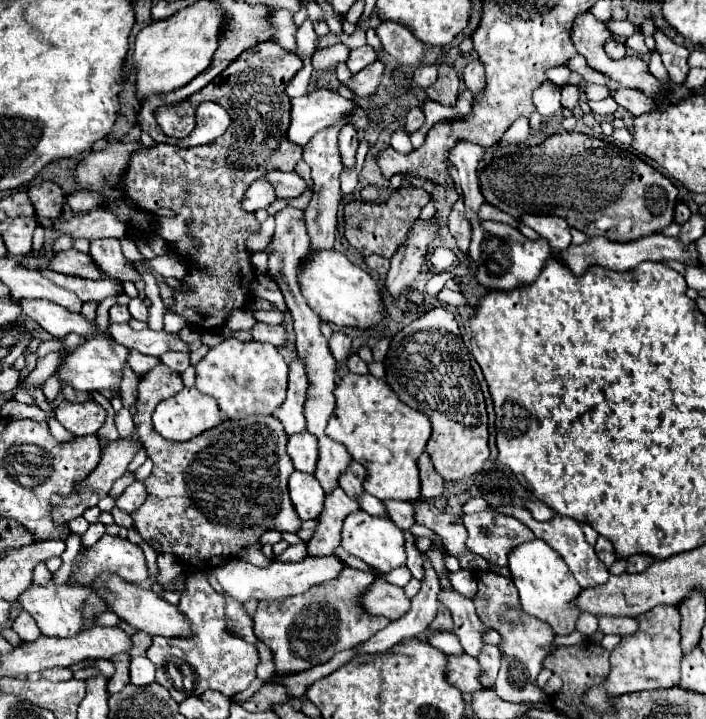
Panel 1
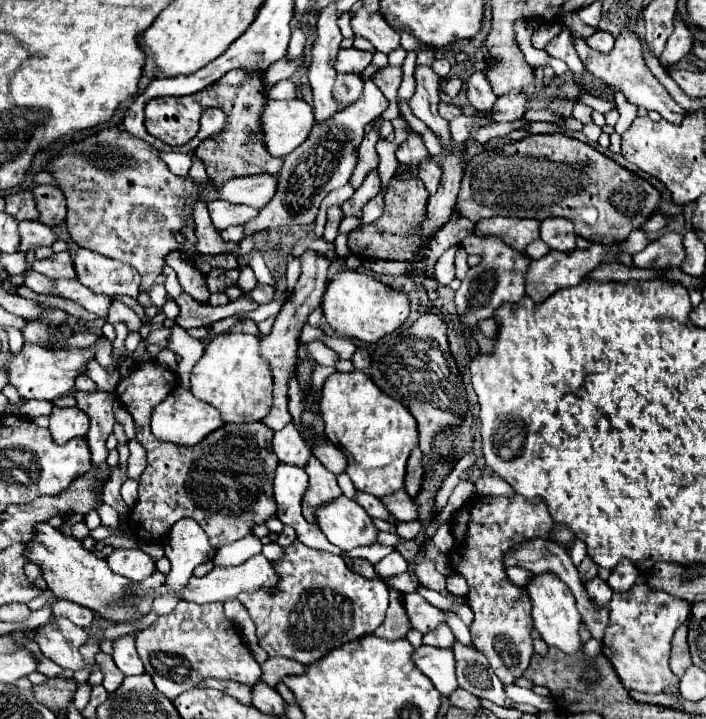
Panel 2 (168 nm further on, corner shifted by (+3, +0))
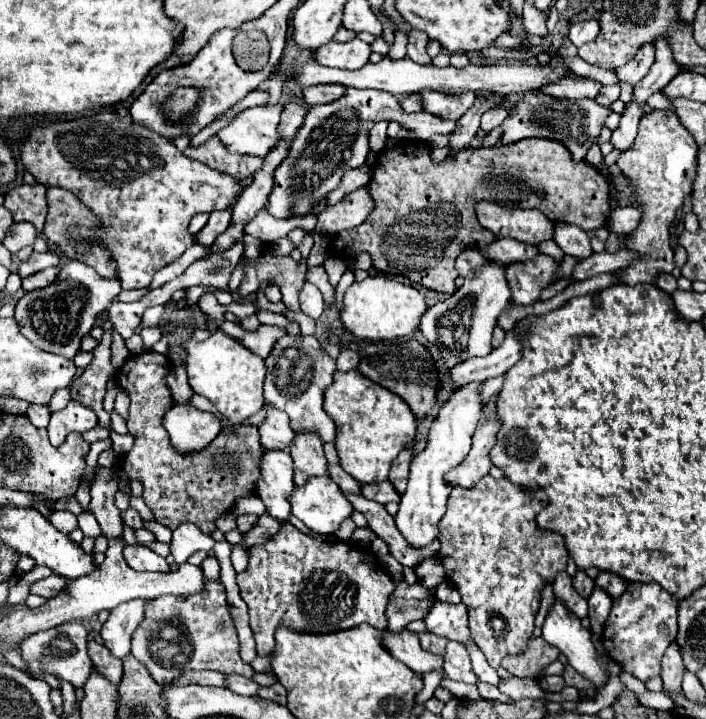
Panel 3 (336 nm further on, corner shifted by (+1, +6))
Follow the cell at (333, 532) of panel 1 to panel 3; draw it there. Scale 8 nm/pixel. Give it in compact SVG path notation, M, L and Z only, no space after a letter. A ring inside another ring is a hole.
M300 432L288 446L294 460L294 482L300 486L310 476L326 474L326 458L322 452L322 440L314 432Z

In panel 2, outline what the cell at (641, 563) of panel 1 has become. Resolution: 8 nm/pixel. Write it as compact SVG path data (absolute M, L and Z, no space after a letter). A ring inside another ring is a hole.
M620 560L620 564L612 570L610 578L608 578L608 586L614 592L626 592L638 578L638 568L630 562L630 560Z

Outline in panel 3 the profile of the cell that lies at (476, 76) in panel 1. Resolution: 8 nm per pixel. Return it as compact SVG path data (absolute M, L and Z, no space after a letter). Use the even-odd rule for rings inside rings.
M506 108L502 110L488 110L484 116L482 116L482 122L480 122L480 128L484 132L492 132L496 126L500 126L504 122L504 116L508 114Z

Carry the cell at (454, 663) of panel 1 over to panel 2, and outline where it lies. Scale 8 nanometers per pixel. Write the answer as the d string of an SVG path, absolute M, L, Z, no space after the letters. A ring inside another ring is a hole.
M420 646L414 652L414 662L420 672L424 672L432 680L432 684L442 696L450 696L458 688L456 660L452 648Z

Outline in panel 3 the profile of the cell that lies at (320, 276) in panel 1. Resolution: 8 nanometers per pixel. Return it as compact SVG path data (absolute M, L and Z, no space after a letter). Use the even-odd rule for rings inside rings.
M368 276L364 282L354 282L344 296L342 322L344 326L360 340L384 342L396 340L418 330L422 314L428 310L424 294L412 284L386 278L386 276Z

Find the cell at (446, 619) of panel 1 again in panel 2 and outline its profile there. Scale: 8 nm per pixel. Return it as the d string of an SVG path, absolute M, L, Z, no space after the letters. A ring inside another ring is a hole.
M440 624L438 628L424 634L424 644L432 644L438 648L450 648L454 644L454 634L448 628L448 624Z

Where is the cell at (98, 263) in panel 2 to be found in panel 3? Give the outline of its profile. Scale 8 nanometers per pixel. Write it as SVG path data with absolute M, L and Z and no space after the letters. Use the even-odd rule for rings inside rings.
M64 262L58 278L40 290L26 292L14 312L14 320L20 332L40 350L74 358L80 352L80 340L92 330L96 316L108 308L108 304L120 294L118 280L102 280L84 262Z

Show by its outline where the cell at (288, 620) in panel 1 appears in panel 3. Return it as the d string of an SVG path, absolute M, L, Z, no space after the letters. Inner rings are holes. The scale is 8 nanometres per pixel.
M282 524L268 542L248 550L248 568L236 576L236 582L248 606L258 656L272 652L274 632L280 622L296 632L316 634L348 630L362 622L384 630L388 626L386 604L396 588L386 568L362 556L358 546L350 542L320 542L292 524Z

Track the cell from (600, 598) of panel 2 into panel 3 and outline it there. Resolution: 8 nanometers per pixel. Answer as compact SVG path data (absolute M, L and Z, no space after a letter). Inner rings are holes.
M594 588L592 596L590 596L590 600L588 600L588 608L590 608L588 618L590 618L590 630L592 630L594 634L598 634L598 636L602 634L604 622L606 622L608 614L610 614L610 606L612 606L612 600L610 600L602 590Z

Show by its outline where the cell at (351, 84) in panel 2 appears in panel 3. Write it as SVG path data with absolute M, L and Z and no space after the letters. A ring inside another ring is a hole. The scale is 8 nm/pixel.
M318 84L318 86L308 86L308 88L304 88L304 90L302 90L302 96L304 96L304 102L306 102L306 104L316 106L316 104L334 102L334 100L338 100L344 92L346 92L346 88L342 88L342 86Z

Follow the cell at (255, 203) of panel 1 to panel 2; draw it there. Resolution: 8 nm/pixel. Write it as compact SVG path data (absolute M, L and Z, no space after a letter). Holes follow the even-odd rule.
M214 200L208 204L208 208L216 230L224 230L236 224L246 224L258 216L258 208L246 204L232 204L228 200Z

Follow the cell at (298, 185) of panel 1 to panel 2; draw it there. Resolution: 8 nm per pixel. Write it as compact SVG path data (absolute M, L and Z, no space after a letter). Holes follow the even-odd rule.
M122 130L116 132L114 140L104 140L94 134L90 140L66 146L46 170L56 176L66 196L66 222L72 242L134 266L142 276L140 290L148 290L154 284L164 266L164 256L180 248L174 232L178 232L192 214L194 200L230 200L234 204L264 208L278 188L278 176L272 174L228 180L222 188L216 188L210 180L198 186L190 176L174 176L148 142Z

